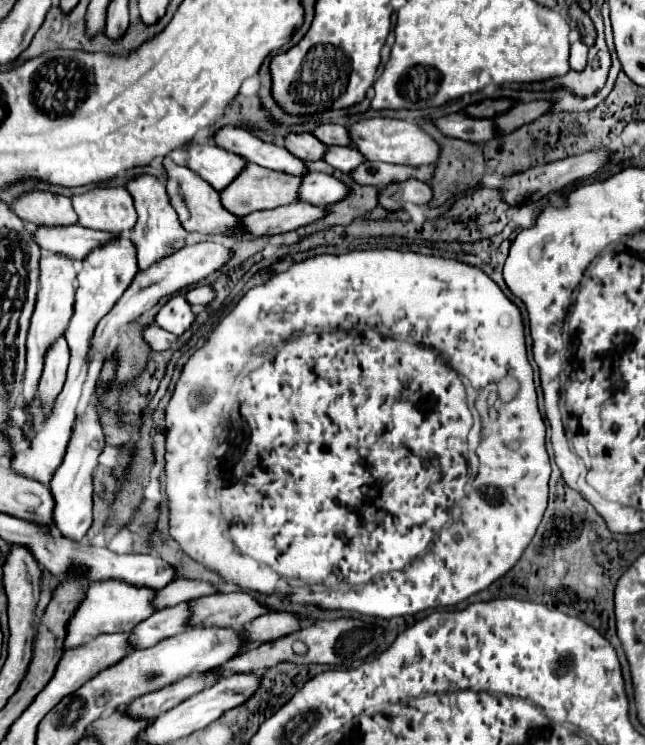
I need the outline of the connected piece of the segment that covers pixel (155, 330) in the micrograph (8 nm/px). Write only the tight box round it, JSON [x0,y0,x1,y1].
[144,324,178,352]

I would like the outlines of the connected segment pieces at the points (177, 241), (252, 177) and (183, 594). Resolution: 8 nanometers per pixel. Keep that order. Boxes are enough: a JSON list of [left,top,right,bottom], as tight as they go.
[[126,174,188,272],[220,164,302,216],[160,580,218,610]]

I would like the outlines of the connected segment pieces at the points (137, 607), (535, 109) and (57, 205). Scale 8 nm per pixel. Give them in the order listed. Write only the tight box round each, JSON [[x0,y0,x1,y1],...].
[[66,580,158,648],[496,100,552,134],[14,190,78,226]]

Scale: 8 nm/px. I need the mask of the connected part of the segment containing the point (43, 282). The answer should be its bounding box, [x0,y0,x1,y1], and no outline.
[24,256,76,406]

